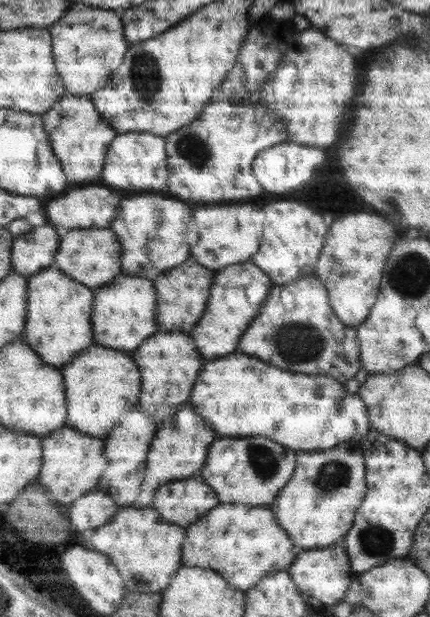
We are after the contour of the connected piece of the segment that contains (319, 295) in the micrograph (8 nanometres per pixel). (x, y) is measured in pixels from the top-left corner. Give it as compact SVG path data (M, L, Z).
M314 275L299 277L285 285L272 285L263 305L250 321L248 330L242 333L237 349L248 356L258 356L260 362L278 366L293 373L324 375L345 383L359 369L358 343L355 329L342 324L332 312L327 290Z

